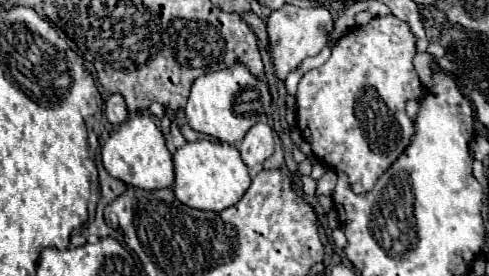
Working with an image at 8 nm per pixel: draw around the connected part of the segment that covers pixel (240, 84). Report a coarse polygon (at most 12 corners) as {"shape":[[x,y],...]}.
{"shape":[[242,61],[198,77],[192,129],[232,145],[266,121],[272,95]]}

